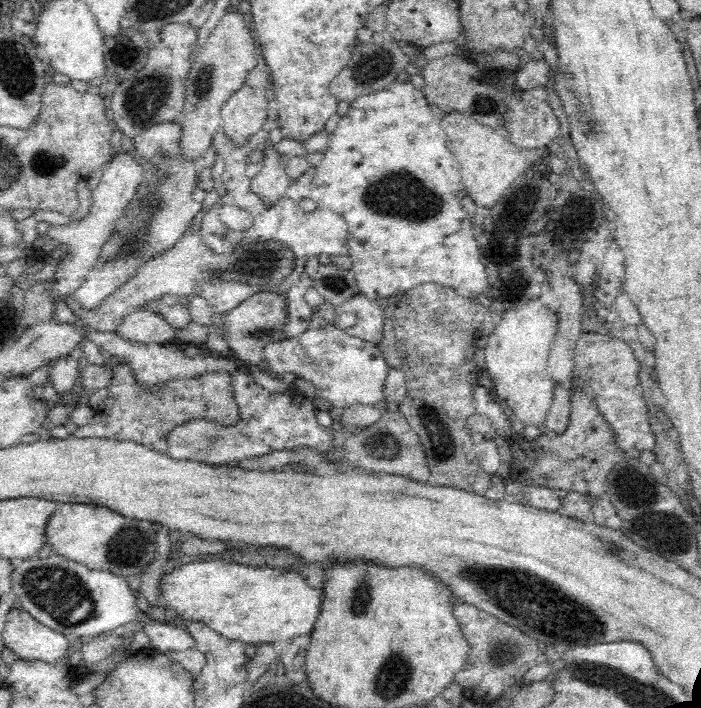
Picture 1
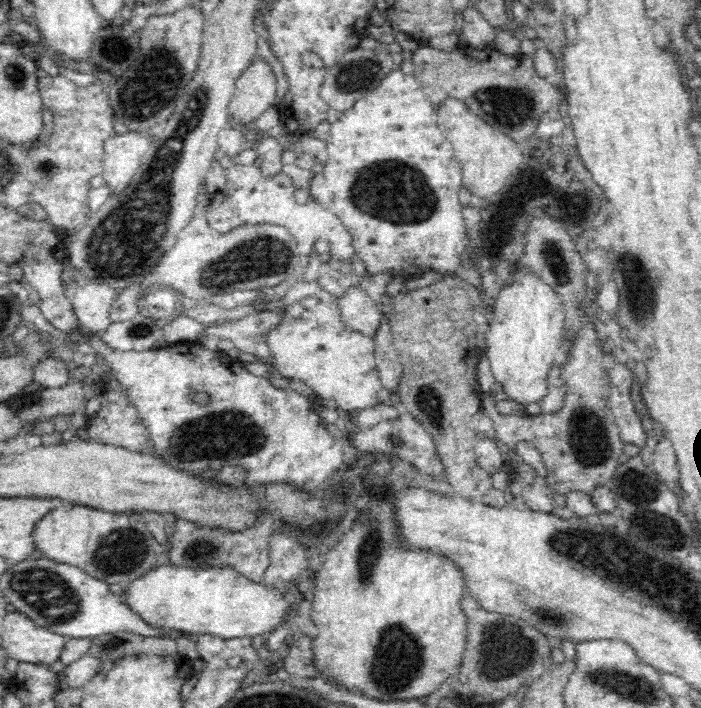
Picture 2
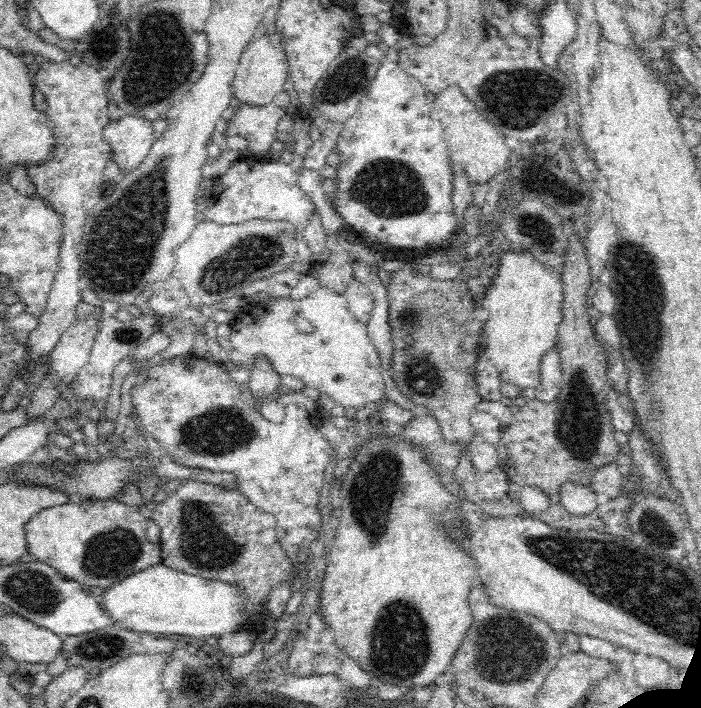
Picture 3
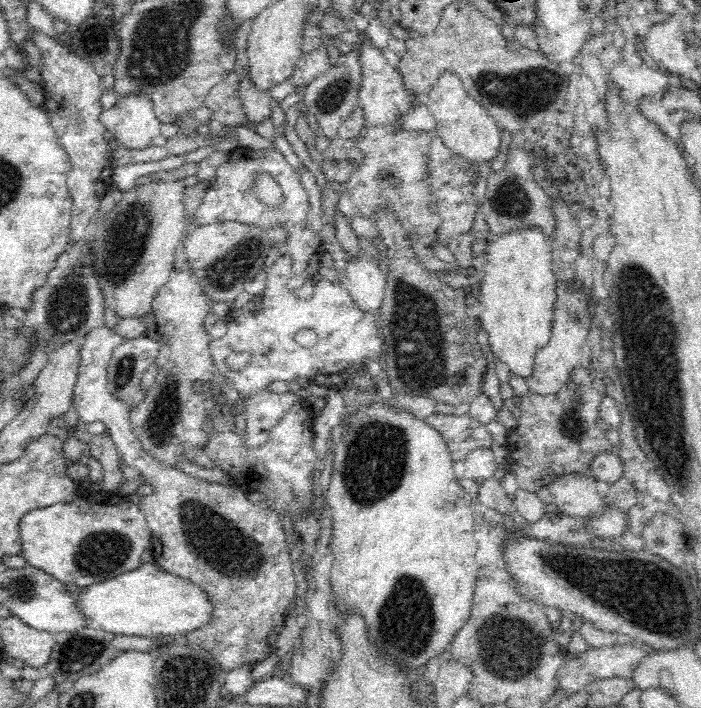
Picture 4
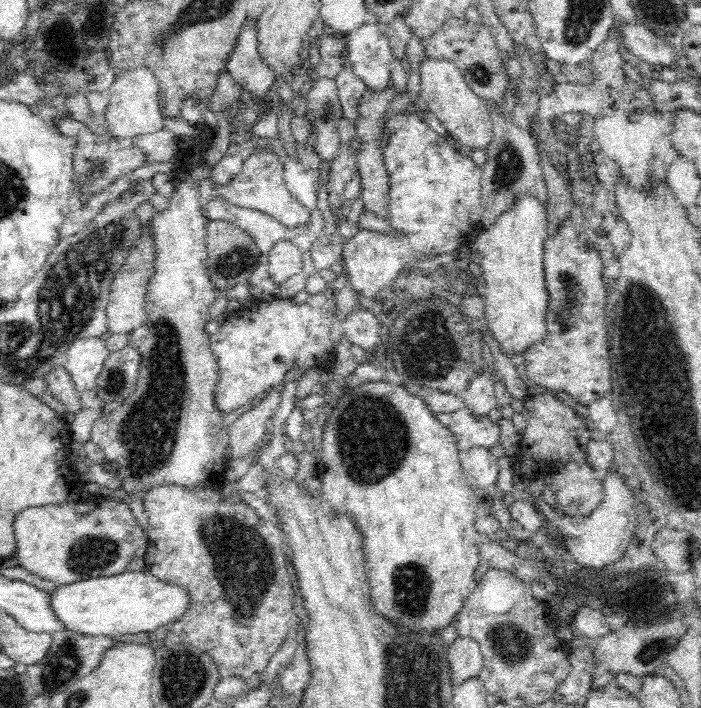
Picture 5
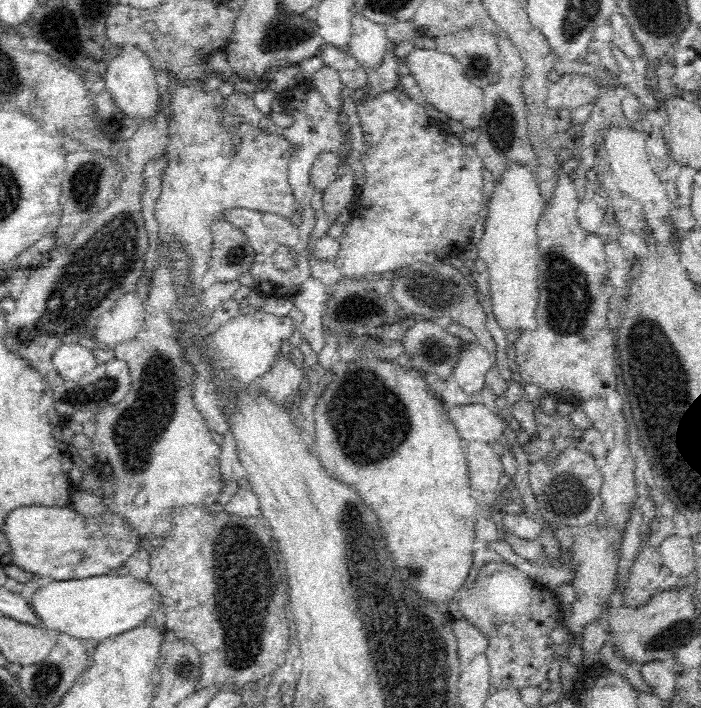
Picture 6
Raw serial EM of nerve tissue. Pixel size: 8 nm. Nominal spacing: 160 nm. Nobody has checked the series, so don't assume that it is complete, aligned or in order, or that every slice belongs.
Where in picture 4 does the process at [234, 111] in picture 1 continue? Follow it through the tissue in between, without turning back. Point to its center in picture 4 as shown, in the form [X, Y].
[275, 42]

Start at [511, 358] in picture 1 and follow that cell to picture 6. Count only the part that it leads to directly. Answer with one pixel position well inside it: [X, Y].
[510, 243]

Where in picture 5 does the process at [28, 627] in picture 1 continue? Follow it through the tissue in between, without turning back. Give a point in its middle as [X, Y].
[27, 648]

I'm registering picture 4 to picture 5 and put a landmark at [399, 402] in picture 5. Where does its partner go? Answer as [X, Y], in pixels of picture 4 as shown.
[399, 402]

